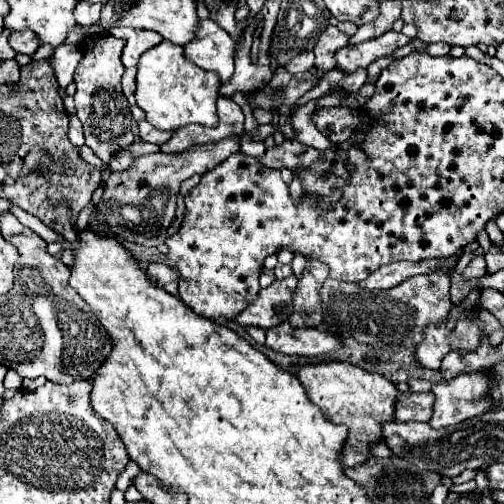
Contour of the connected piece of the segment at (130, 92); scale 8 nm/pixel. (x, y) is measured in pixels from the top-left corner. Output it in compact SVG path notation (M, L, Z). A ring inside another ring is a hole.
M125 69L123 73L123 93L131 105L135 103L135 73L135 69Z

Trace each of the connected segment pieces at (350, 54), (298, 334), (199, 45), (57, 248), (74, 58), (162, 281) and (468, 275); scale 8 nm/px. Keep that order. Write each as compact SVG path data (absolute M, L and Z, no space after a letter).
M387 31L381 37L357 43L357 45L347 45L343 49L337 51L337 67L343 71L355 71L359 67L367 67L369 63L373 63L379 57L391 55L397 47L403 47L411 43L409 37L405 37L403 33L395 33L395 31Z
M287 321L267 329L265 345L285 355L329 355L341 349L341 341L331 333L313 327L291 327Z
M203 19L197 23L195 39L183 47L183 55L201 69L215 71L221 81L233 75L233 47L235 41L215 21Z
M77 237L74 241L64 241L64 242L58 242L58 243L50 243L47 245L47 252L53 256L57 255L61 251L65 249L76 249L79 247L79 238Z
M61 45L55 49L51 65L55 69L59 87L65 89L73 81L73 71L75 71L79 59L81 59L81 51L77 45Z
M149 263L147 273L149 273L161 287L165 287L169 293L177 295L177 283L179 283L177 269L169 267L167 263Z
M477 255L469 261L469 265L465 267L463 271L463 279L479 279L479 277L485 277L487 275L487 265L485 265L485 257L483 255Z

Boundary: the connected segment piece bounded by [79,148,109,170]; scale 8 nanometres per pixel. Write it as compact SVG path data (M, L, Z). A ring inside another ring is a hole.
M80 148L80 157L87 163L99 168L99 169L109 169L108 165L101 161L90 148Z

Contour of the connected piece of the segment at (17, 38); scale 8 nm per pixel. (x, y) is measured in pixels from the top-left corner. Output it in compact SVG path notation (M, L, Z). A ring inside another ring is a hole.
M15 31L11 37L11 47L17 51L17 53L25 53L25 55L33 55L39 47L39 39L37 39L37 33L33 31Z

